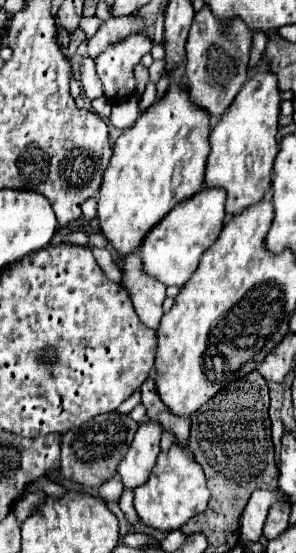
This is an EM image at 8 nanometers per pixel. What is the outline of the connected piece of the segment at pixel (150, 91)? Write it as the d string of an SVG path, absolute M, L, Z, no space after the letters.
M148 81L148 85L146 85L146 91L144 91L142 99L140 99L140 111L144 111L146 107L150 107L154 101L156 101L156 83Z

